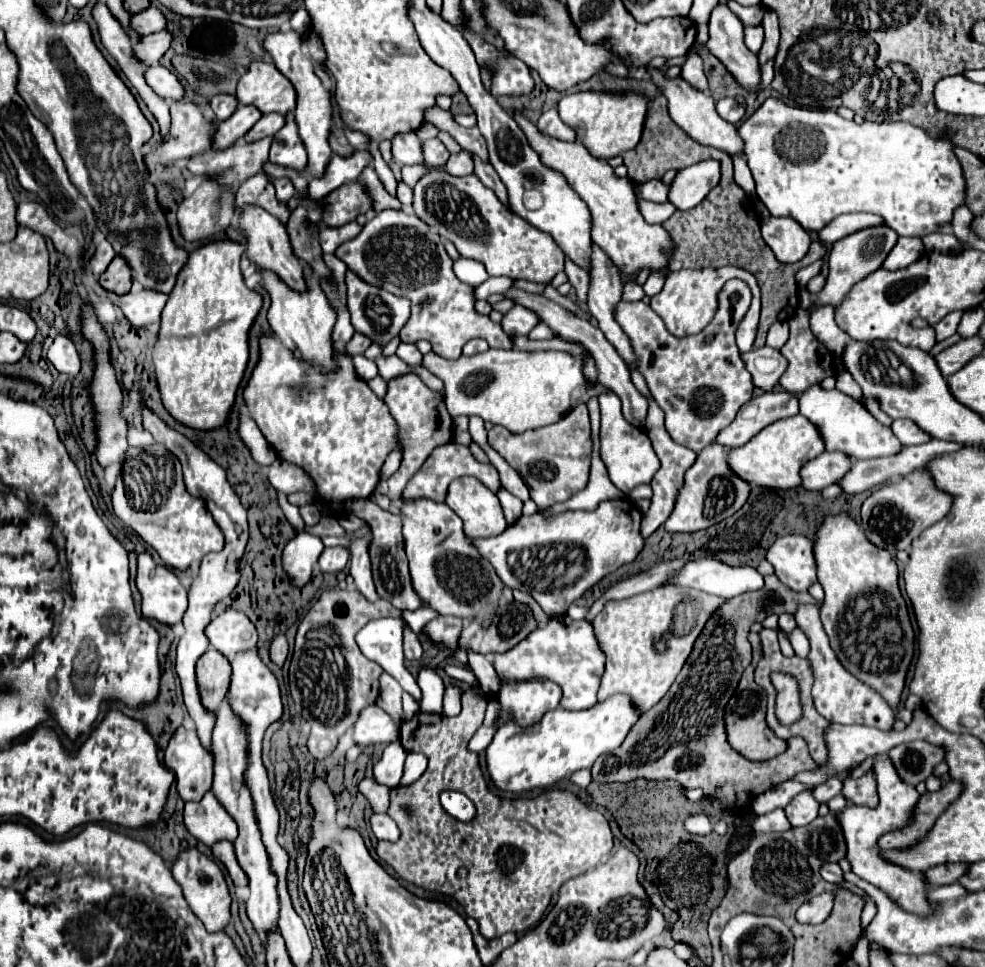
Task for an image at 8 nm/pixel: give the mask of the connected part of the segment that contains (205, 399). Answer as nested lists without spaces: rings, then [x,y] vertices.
[[[215,240],[193,250],[163,308],[161,332],[153,348],[163,406],[181,424],[197,430],[213,430],[227,422],[249,360],[247,332],[263,298],[243,284],[239,270],[243,252],[245,246],[233,240]]]

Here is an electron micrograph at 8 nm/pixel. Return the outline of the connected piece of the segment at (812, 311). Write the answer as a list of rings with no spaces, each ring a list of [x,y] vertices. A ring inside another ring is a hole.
[[[809,304],[809,326],[811,332],[815,334],[815,338],[827,346],[827,350],[841,354],[843,348],[851,342],[851,338],[847,338],[847,334],[843,334],[843,330],[839,330],[833,314],[835,308],[829,304],[817,306],[817,304]]]

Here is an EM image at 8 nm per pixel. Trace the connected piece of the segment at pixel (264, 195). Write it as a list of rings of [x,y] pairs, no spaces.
[[[257,174],[247,178],[237,194],[235,194],[235,204],[239,210],[243,210],[245,206],[259,206],[263,210],[267,210],[269,214],[273,214],[275,218],[279,218],[279,222],[287,224],[291,210],[285,202],[279,202],[275,196],[275,188],[271,184],[271,180],[265,174]]]

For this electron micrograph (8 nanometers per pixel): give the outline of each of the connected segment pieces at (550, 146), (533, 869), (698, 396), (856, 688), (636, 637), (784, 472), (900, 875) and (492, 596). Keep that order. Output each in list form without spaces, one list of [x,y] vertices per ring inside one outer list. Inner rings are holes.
[[[521,112],[513,114],[515,122],[531,142],[531,148],[543,158],[543,166],[551,170],[559,170],[565,178],[571,190],[587,202],[587,208],[591,210],[591,238],[595,244],[599,244],[611,260],[619,266],[619,270],[627,276],[639,274],[643,268],[651,270],[667,270],[669,262],[669,252],[673,250],[671,236],[661,224],[647,224],[637,208],[637,200],[631,190],[631,180],[629,178],[619,178],[615,176],[613,168],[603,162],[601,158],[595,158],[589,154],[589,150],[581,142],[563,142],[553,136],[543,134],[537,130],[537,124],[527,120]]]
[[[465,690],[463,710],[455,718],[449,718],[445,714],[417,712],[413,720],[403,720],[399,732],[403,748],[407,752],[425,754],[429,758],[429,766],[415,784],[391,789],[389,816],[397,822],[401,838],[399,842],[379,842],[377,854],[389,866],[393,866],[401,878],[413,882],[415,886],[453,896],[465,908],[467,916],[477,920],[481,934],[491,940],[503,936],[505,932],[523,934],[535,928],[541,922],[551,896],[567,880],[587,872],[613,850],[613,832],[607,818],[599,810],[587,806],[569,790],[553,788],[541,792],[535,798],[499,798],[497,794],[493,794],[481,772],[479,754],[467,748],[471,736],[483,722],[485,706],[487,700],[481,694],[477,694],[475,690]],[[445,788],[465,792],[469,798],[473,796],[471,800],[477,810],[473,822],[459,822],[443,810],[443,806],[439,804],[439,792]],[[403,806],[411,806],[413,814],[403,814]]]
[[[733,278],[721,288],[717,300],[719,306],[715,318],[707,328],[683,338],[673,336],[645,302],[619,302],[615,306],[615,320],[629,336],[633,354],[639,358],[637,370],[643,374],[659,408],[665,412],[669,436],[693,452],[701,452],[705,446],[715,442],[717,434],[733,422],[739,408],[753,398],[755,390],[751,374],[735,344],[737,326],[751,304],[751,290],[743,280]]]
[[[801,604],[795,614],[797,626],[809,636],[811,642],[811,652],[807,656],[809,666],[815,676],[813,684],[813,702],[817,712],[829,720],[829,722],[839,722],[839,724],[863,724],[863,726],[873,726],[879,730],[893,730],[895,724],[895,710],[883,700],[879,692],[875,692],[871,686],[859,682],[853,674],[849,674],[843,664],[839,662],[837,654],[829,646],[829,638],[821,626],[819,610],[817,606],[807,606]]]
[[[671,584],[657,586],[625,600],[609,600],[593,620],[595,636],[607,654],[599,702],[623,692],[633,698],[641,712],[647,712],[653,704],[657,704],[681,672],[693,650],[695,638],[707,624],[707,618],[711,618],[711,614],[719,610],[723,602],[727,602],[727,598],[709,596],[707,592]],[[685,598],[691,598],[691,606],[695,606],[695,622],[691,622],[691,626],[677,624],[677,606],[685,604]]]
[[[797,414],[785,420],[773,422],[771,426],[763,428],[749,444],[731,450],[729,466],[737,476],[751,482],[753,486],[795,488],[801,482],[801,476],[799,476],[801,466],[823,452],[825,452],[825,442],[823,442],[823,436],[817,432],[817,426],[813,426],[807,418]]]
[[[875,760],[873,764],[875,770],[875,780],[877,780],[877,792],[879,792],[879,804],[875,808],[869,806],[847,806],[845,810],[839,812],[839,822],[841,828],[845,830],[845,842],[847,842],[847,860],[851,864],[851,870],[867,880],[869,884],[877,886],[883,890],[891,900],[903,908],[909,910],[909,914],[919,914],[919,916],[931,916],[935,912],[935,904],[927,900],[927,882],[921,872],[915,870],[903,870],[903,866],[895,866],[887,862],[881,856],[881,848],[877,840],[893,830],[907,828],[913,820],[915,812],[915,802],[919,802],[919,792],[905,784],[899,776],[897,770],[893,768],[891,760]]]
[[[431,498],[403,500],[401,518],[413,588],[419,598],[443,616],[475,618],[487,626],[495,614],[503,582],[463,534],[461,518],[447,504]]]

